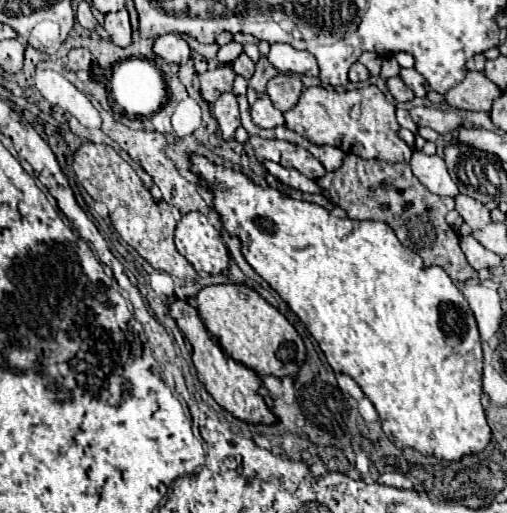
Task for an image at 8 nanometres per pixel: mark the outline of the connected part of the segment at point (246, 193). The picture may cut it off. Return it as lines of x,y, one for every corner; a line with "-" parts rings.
191,154
191,170
193,170
193,174
197,174
201,178
201,182
205,182
207,190
213,192
213,208
219,212
219,216
223,220
223,226
229,232
229,236
237,238
241,242
243,258
249,262
249,266
261,278
265,278
271,284
271,288
299,316
299,320
307,326
311,336
319,342
319,348
323,350
323,354
325,354
327,362
331,364
331,368
335,372
349,374
361,386
365,396
373,402
373,406
379,412
379,420
381,420
383,432
387,434
387,438
391,436
391,442
397,448
411,446
411,448
419,450
421,454
433,454
437,458
457,462
465,454
481,452
489,444
491,430
487,426
483,404
481,404
481,394
483,394
483,388
481,388
483,356
481,356
481,340
479,340
477,322
473,318
473,312
471,312
467,300
463,298
463,294
451,282
451,278
447,276
447,272
443,268
439,268
439,266
429,266
427,268
421,262
419,254
415,254
413,250
403,246
397,240
393,228
387,226
385,222
375,222
375,220
361,222
361,220
351,220
351,218
337,218
327,208
323,208
319,204
311,204
311,202
305,202
305,200
295,200
295,198
279,192
277,188
261,188
249,176
245,176
243,172
233,170
233,168
225,168
225,166
215,166
213,162
209,162
201,154

